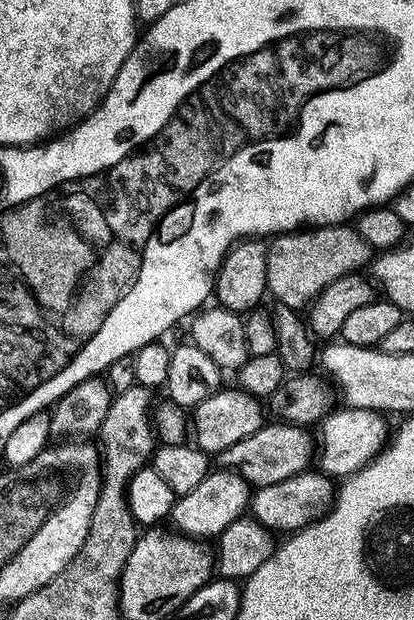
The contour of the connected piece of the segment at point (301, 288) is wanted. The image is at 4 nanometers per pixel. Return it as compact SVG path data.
M340 224L283 233L269 242L266 258L266 288L269 296L274 296L279 306L302 311L302 308L305 310L313 305L319 294L330 284L363 270L362 267L371 262L372 250L370 244L358 234L357 228Z

